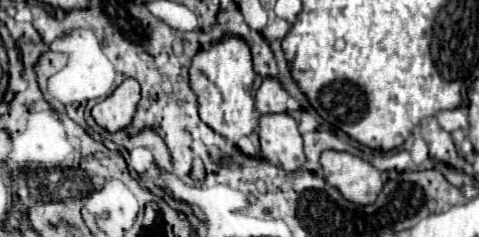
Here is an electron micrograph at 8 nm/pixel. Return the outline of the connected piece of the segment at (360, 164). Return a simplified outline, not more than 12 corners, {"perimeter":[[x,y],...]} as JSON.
{"perimeter":[[323,151],[325,181],[355,203],[375,203],[383,181],[367,161]]}

